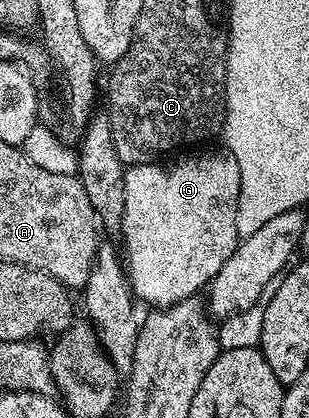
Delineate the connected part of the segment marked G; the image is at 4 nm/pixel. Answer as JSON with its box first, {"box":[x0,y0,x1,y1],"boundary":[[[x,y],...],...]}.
{"box":[121,152,241,308],"boundary":[[[199,152],[188,153],[191,154],[188,158],[179,158],[176,162],[169,163],[168,166],[162,166],[162,161],[152,160],[140,166],[128,166],[124,172],[125,210],[121,233],[123,232],[123,242],[127,245],[125,269],[134,297],[140,303],[148,302],[151,308],[173,306],[176,302],[186,302],[194,299],[198,295],[195,293],[199,289],[202,291],[210,283],[211,279],[217,276],[217,272],[221,272],[225,260],[229,260],[229,256],[233,256],[236,246],[241,241],[237,232],[237,204],[239,203],[239,193],[241,192],[241,172],[237,168],[237,160],[233,155],[226,152],[220,152],[220,154],[195,153]]]}

